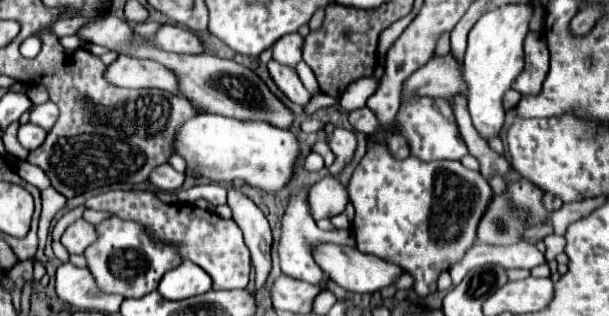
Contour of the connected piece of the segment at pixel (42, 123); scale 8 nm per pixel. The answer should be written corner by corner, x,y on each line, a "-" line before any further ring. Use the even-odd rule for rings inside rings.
46,102
42,106
34,106
32,114
30,114
30,122
44,128
44,130
50,130
58,120
58,106
54,102

